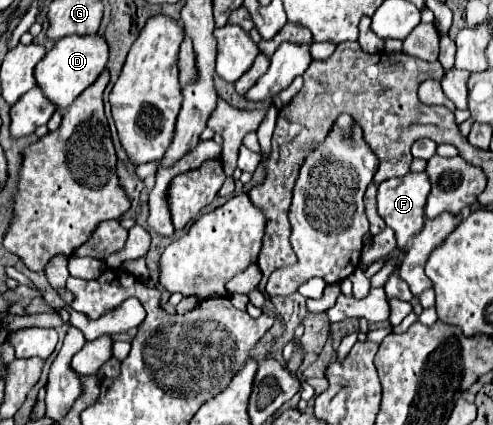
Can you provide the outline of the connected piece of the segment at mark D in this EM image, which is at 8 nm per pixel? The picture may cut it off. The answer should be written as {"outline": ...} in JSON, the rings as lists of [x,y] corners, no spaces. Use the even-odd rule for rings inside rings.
{"outline":[[[100,34],[88,36],[66,36],[60,38],[50,52],[36,64],[36,84],[42,88],[46,98],[50,98],[60,108],[70,106],[106,68],[110,46]]]}

